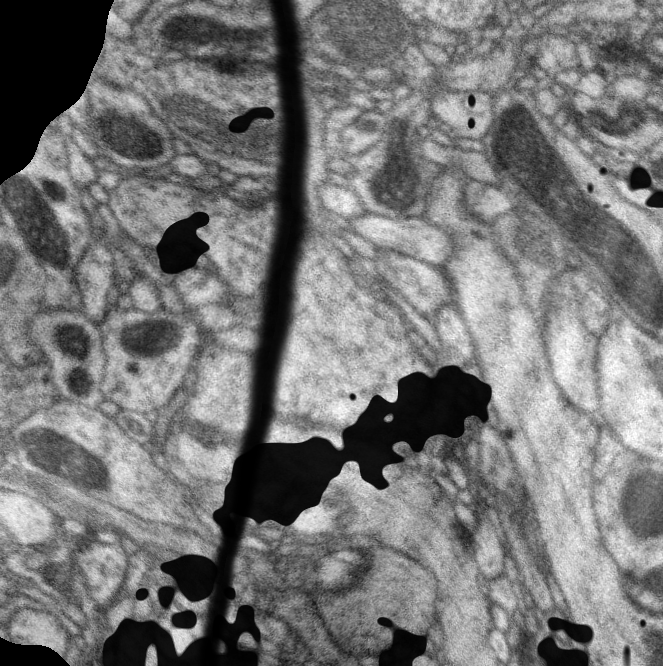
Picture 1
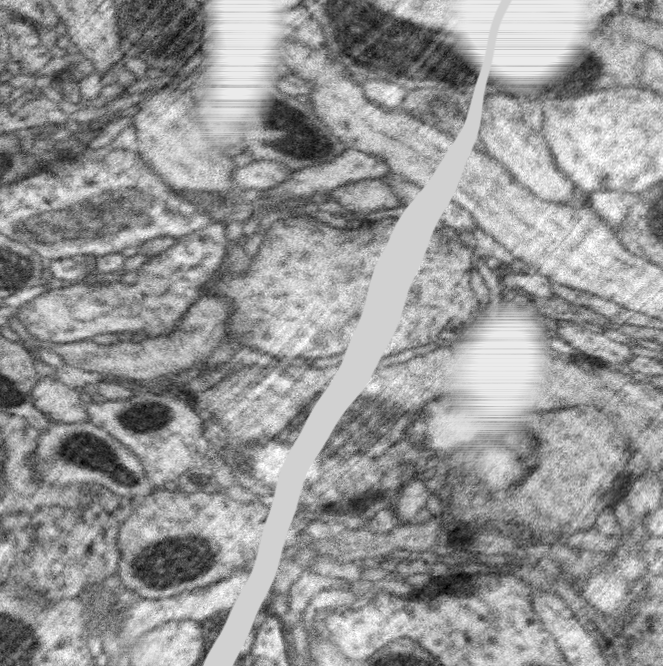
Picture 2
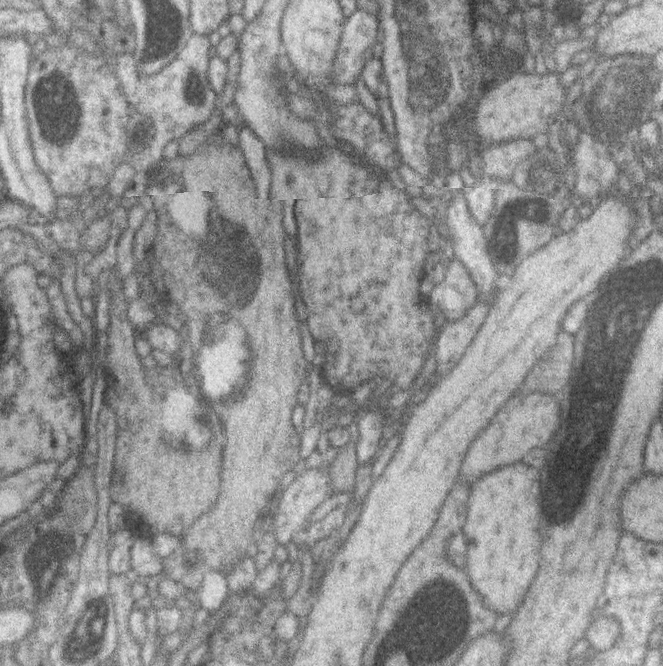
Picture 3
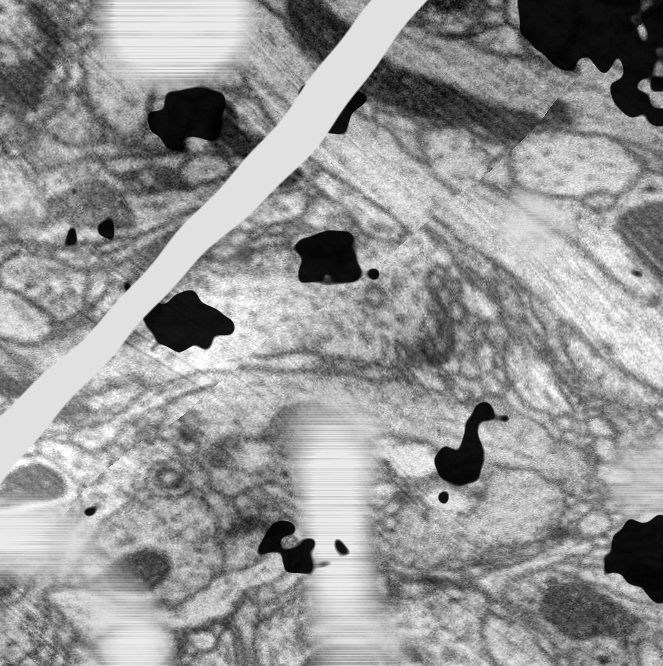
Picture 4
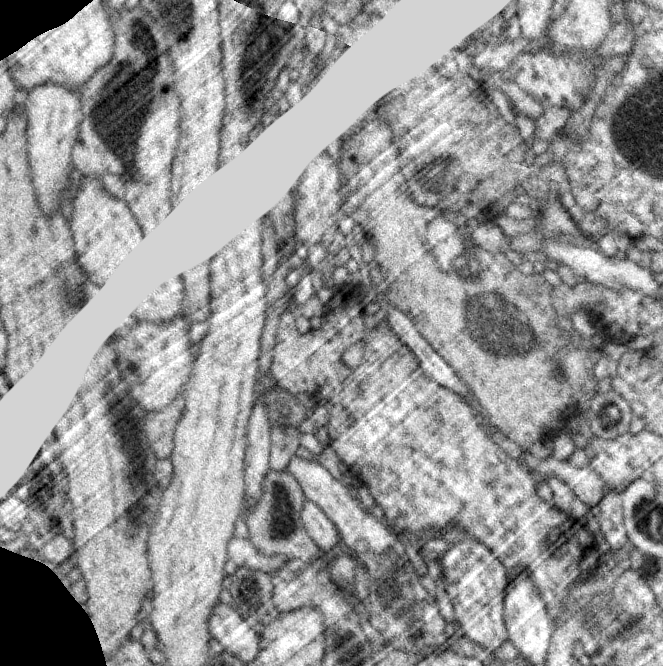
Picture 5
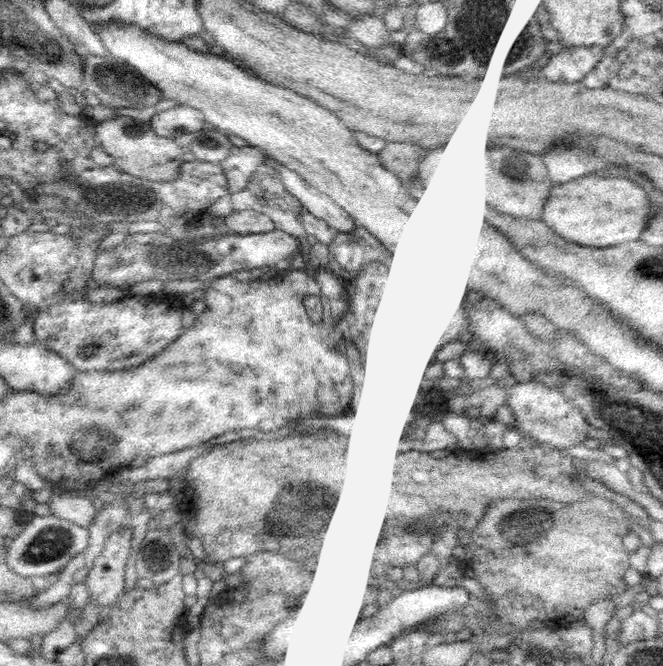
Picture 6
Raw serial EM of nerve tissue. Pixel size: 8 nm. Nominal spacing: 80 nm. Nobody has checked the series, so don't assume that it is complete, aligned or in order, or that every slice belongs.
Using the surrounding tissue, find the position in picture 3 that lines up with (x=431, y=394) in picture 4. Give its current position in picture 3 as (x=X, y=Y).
(x=297, y=374)

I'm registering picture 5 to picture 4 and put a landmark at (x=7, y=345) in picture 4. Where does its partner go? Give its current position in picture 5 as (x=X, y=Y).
(x=550, y=582)

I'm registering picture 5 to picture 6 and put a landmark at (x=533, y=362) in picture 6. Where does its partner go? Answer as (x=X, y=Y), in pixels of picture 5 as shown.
(x=286, y=255)

